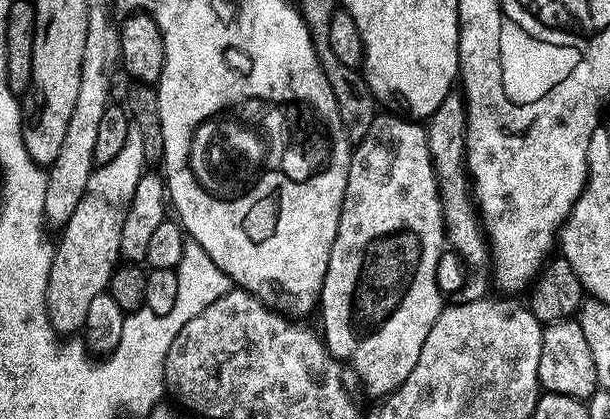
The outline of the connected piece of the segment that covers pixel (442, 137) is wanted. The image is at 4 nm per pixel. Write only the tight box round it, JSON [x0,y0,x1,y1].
[426,91,493,301]

